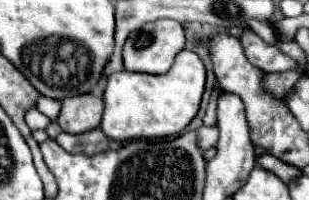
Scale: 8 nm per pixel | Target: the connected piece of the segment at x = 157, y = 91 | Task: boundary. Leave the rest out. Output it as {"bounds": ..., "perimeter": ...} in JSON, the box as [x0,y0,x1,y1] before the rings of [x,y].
{"bounds":[102,51,206,141],"perimeter":[[[180,51],[172,69],[164,75],[144,75],[120,71],[108,75],[104,101],[102,131],[116,141],[154,139],[180,135],[182,129],[196,117],[206,85],[206,69],[194,51]]]}

